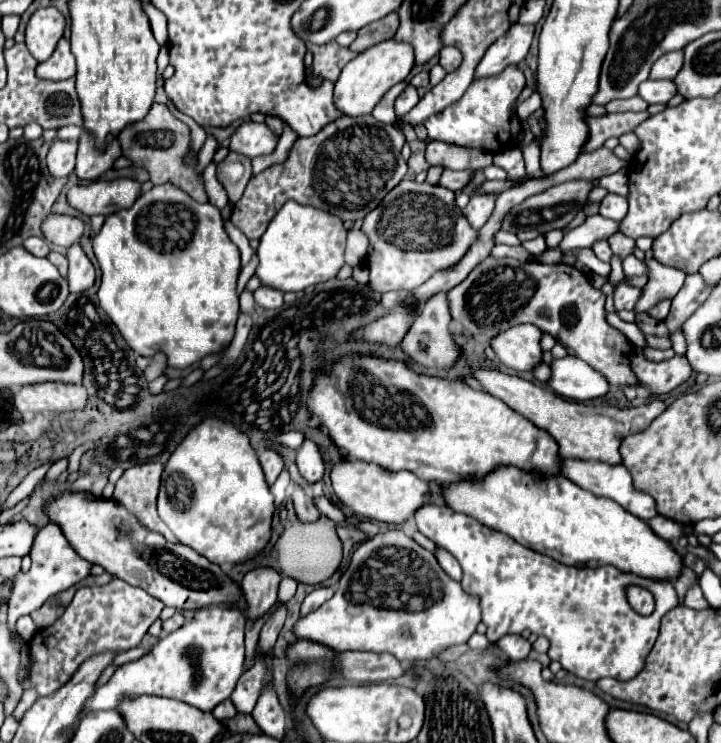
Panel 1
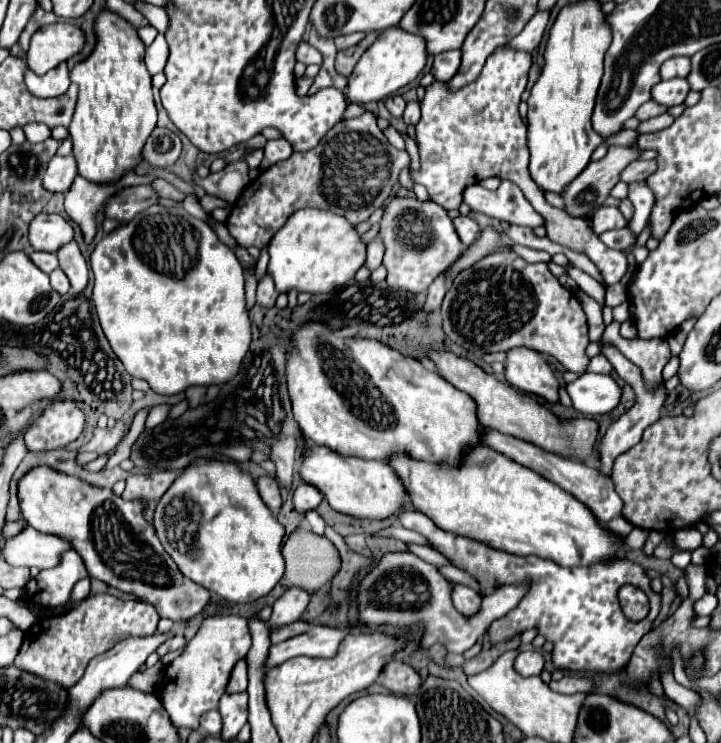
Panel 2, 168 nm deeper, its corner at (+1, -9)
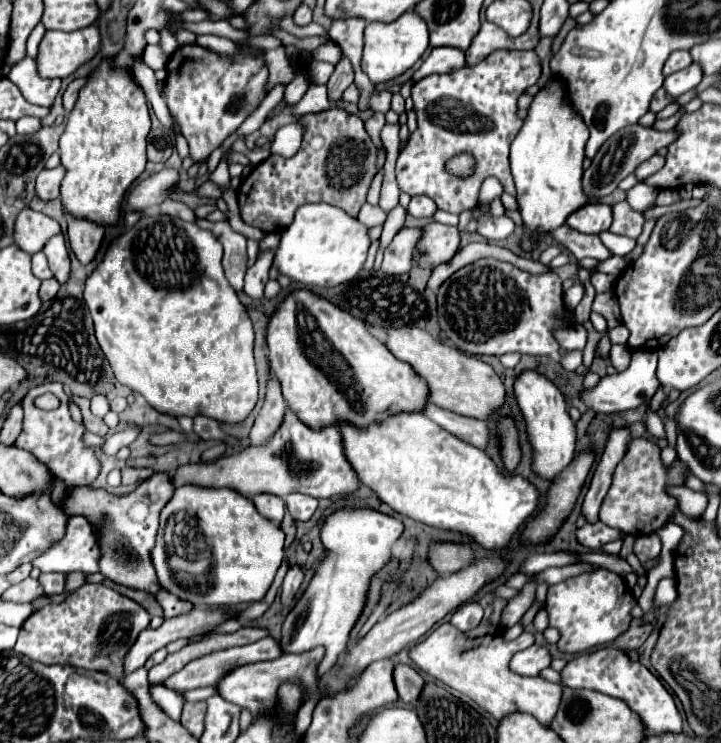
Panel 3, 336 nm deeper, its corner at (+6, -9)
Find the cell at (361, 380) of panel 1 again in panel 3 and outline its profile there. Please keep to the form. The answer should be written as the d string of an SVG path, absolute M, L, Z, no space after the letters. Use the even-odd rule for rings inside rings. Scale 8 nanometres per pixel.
M296 289L282 303L278 303L274 317L270 317L266 337L270 369L282 383L282 395L288 407L308 427L322 429L324 425L336 425L340 419L364 427L370 421L380 421L382 417L386 419L388 415L400 411L418 411L428 403L426 381L422 381L408 363L396 359L384 343L368 333L360 319L308 289Z

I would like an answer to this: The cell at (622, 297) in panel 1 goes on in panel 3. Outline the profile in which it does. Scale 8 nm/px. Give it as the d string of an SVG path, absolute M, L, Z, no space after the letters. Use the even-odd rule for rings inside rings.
M648 411L648 415L646 415L646 427L648 427L648 431L650 431L652 437L656 437L656 439L666 439L664 423L662 423L662 419L660 419L656 413Z

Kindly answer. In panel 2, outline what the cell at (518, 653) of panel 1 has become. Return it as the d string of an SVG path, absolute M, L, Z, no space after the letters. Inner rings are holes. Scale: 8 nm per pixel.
M521 651L515 659L515 671L523 677L539 675L543 671L543 657L539 651Z

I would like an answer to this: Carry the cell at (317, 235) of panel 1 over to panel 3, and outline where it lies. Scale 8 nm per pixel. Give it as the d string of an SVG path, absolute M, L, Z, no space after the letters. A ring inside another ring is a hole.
M308 203L296 211L292 225L282 231L274 263L280 273L306 287L334 287L352 281L364 267L370 247L368 227L328 203Z

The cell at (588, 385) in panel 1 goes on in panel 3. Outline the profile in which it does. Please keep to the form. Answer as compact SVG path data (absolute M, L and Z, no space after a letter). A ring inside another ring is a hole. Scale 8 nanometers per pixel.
M638 349L638 351L634 351L630 367L626 371L600 379L600 383L592 391L582 393L582 399L590 409L594 409L598 413L618 413L618 411L636 409L636 407L648 403L654 397L654 393L658 391L658 387L660 387L660 381L656 377L656 351Z

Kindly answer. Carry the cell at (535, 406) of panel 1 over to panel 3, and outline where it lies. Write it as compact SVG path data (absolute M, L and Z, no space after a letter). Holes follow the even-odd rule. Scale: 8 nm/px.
M414 325L396 329L386 327L386 347L394 357L406 361L414 369L414 373L418 373L426 381L430 403L474 419L488 419L488 415L500 411L506 393L502 381L488 363L444 345L442 341L434 339L430 333Z

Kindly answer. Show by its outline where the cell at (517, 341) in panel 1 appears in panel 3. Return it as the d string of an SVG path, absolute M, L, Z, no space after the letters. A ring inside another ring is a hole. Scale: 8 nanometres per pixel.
M524 371L514 381L514 393L526 421L528 443L532 449L532 471L540 479L552 479L558 475L566 465L570 465L574 457L574 443L576 443L576 427L568 415L568 405L560 389L548 381L546 377L538 375L536 371Z

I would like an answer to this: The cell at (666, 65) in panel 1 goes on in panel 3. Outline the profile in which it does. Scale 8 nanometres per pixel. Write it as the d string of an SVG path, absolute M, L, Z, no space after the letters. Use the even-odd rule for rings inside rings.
M678 51L678 53L670 53L666 65L664 65L664 75L672 75L680 69L686 69L692 63L692 57L688 51Z

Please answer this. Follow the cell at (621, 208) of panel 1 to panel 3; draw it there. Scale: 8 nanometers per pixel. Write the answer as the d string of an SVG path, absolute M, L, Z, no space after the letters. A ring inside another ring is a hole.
M590 203L568 217L568 225L580 233L602 233L610 227L612 209L604 203Z

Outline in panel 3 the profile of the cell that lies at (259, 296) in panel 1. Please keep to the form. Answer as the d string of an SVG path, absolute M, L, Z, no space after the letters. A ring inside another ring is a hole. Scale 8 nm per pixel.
M274 249L260 251L256 257L256 263L246 271L244 277L244 293L252 299L262 299L264 297L264 285L268 281L268 271L274 261Z

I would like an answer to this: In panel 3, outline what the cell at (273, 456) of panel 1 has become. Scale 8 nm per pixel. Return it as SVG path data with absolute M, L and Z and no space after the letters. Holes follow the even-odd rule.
M256 495L254 499L254 505L258 509L258 513L262 517L268 517L270 521L274 523L282 523L282 517L284 517L284 501L280 497L272 497L272 495Z

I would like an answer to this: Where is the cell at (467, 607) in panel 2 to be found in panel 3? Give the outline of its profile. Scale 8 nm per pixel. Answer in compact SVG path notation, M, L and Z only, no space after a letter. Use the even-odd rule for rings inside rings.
M474 601L458 607L458 609L452 613L452 619L450 619L450 623L452 623L456 629L460 629L460 631L470 631L470 629L474 629L480 621L482 621L482 607L480 607L478 603L474 603Z

